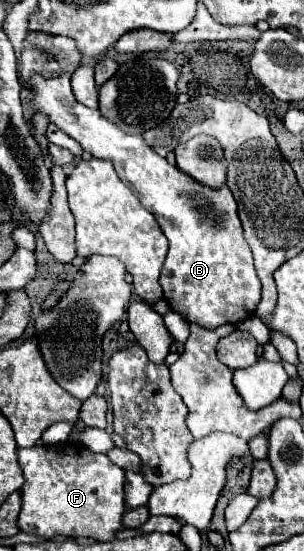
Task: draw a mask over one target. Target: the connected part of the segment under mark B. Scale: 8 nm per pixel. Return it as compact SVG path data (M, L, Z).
M70 75L56 79L32 77L28 97L36 111L46 113L50 121L76 139L84 151L96 159L110 161L120 181L130 185L140 203L156 217L170 243L160 271L160 285L172 311L204 329L240 323L252 315L260 303L262 285L254 271L252 251L242 237L236 201L226 185L220 189L202 185L160 157L146 145L142 135L128 135L102 117L98 109L88 109L78 103L70 89Z

